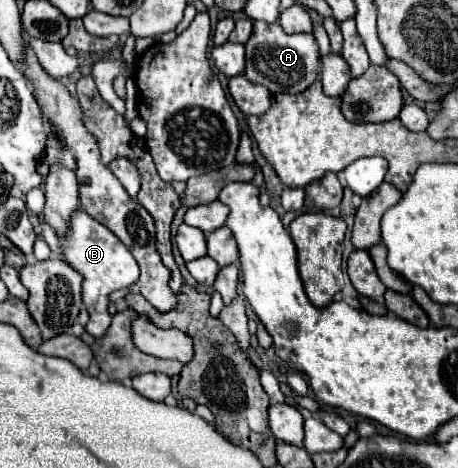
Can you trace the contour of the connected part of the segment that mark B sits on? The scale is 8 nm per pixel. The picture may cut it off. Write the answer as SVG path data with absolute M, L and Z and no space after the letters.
M78 207L72 213L68 231L66 235L58 237L58 243L62 249L64 261L84 277L82 301L90 313L86 331L92 337L102 337L110 327L110 319L112 319L112 315L108 313L110 295L138 281L138 263L134 261L132 253L120 243L120 239L114 233L110 233L110 229L106 229L102 223L94 221L94 217L88 217L88 213L82 207Z

